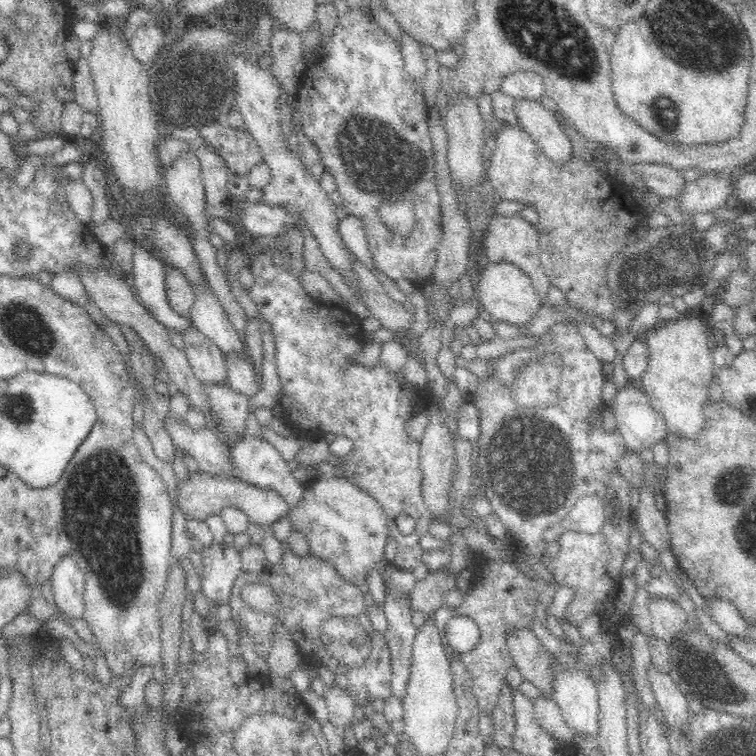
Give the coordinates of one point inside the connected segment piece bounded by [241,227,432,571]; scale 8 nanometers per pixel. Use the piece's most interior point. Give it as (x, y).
(323, 391)

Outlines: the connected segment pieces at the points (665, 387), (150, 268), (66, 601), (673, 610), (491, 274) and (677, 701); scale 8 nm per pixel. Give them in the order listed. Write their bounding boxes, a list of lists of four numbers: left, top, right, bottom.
[[637,315,716,439],[129,237,187,333],[51,555,84,619],[647,597,686,644],[479,261,542,325],[646,663,690,734]]

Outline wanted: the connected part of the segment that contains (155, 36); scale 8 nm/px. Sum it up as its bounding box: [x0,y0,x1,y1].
[128,22,166,66]

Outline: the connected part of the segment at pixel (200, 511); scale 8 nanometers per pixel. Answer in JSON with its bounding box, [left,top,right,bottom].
[179,471,292,528]

